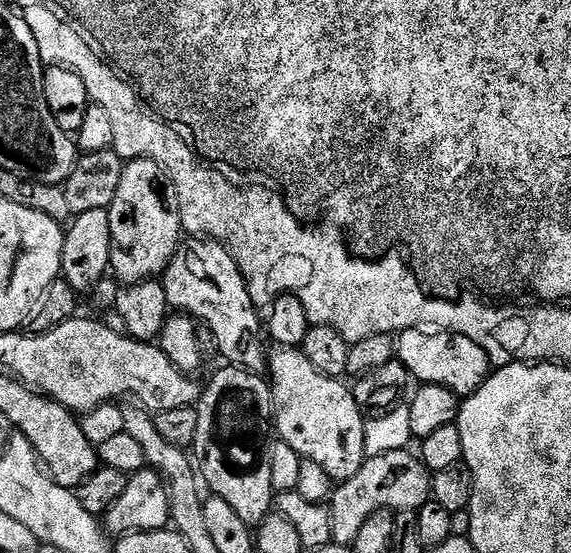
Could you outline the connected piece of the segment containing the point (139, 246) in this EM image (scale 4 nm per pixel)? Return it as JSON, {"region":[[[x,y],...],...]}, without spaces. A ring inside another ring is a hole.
{"region":[[[138,158],[124,166],[117,197],[113,197],[113,205],[107,208],[111,234],[109,271],[123,285],[143,285],[158,280],[181,246],[179,235],[184,234],[179,194],[171,186],[164,168],[149,158]]]}

